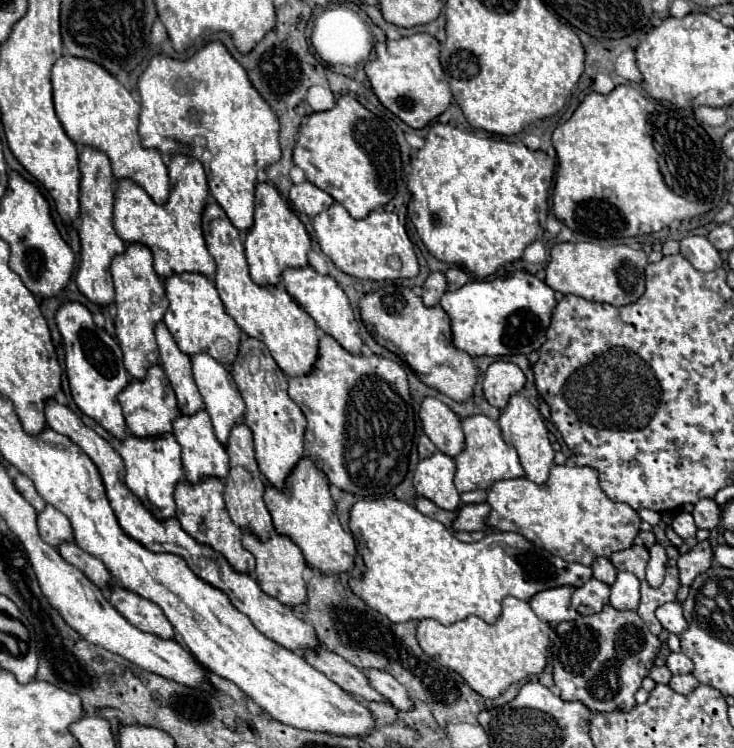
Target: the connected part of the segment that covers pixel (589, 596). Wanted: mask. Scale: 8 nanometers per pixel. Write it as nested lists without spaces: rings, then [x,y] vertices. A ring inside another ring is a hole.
[[[591,578],[573,592],[573,606],[579,614],[595,614],[609,602],[609,586]]]

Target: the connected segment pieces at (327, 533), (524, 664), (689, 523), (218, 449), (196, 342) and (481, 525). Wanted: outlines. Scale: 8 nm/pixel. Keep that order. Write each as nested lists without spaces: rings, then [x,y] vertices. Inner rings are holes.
[[[303,456],[295,464],[283,488],[275,488],[273,484],[267,482],[265,504],[271,512],[275,530],[279,534],[289,536],[301,548],[309,566],[325,574],[339,574],[339,572],[347,572],[353,568],[355,539],[339,524],[339,518],[333,512],[335,502],[329,494],[327,476],[311,462],[311,458]]]
[[[507,596],[503,598],[503,614],[495,624],[487,624],[479,616],[469,616],[451,626],[425,618],[419,620],[417,640],[427,656],[435,658],[441,666],[459,672],[483,698],[497,698],[521,678],[543,672],[547,664],[549,632],[551,626],[531,610],[529,602]]]
[[[679,512],[679,514],[673,518],[671,526],[673,526],[673,530],[675,530],[683,540],[695,536],[695,532],[697,532],[695,520],[693,520],[693,516],[691,516],[689,512]]]
[[[197,410],[191,416],[181,414],[175,422],[173,422],[173,436],[177,438],[177,442],[181,444],[181,460],[183,460],[183,470],[185,470],[185,478],[189,482],[197,482],[203,476],[217,476],[217,478],[225,478],[229,474],[229,456],[225,452],[225,446],[217,440],[213,426],[211,426],[211,418],[207,414],[207,410]]]
[[[183,272],[183,274],[173,274],[165,278],[163,286],[165,286],[167,300],[169,300],[169,308],[163,320],[169,332],[175,336],[175,342],[179,344],[179,348],[189,356],[197,352],[207,352],[215,360],[223,364],[231,364],[237,356],[241,330],[237,322],[225,312],[223,300],[219,298],[215,284],[205,274]],[[217,342],[227,342],[227,344],[217,344]]]
[[[481,502],[481,504],[463,504],[459,508],[459,514],[455,516],[453,524],[451,524],[451,530],[457,532],[457,530],[467,530],[467,532],[473,532],[473,530],[485,530],[485,518],[489,514],[489,504]]]

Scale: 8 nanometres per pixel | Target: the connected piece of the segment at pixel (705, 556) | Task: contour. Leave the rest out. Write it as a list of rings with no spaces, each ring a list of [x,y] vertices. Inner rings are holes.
[[[707,540],[699,542],[693,550],[679,556],[677,568],[679,568],[681,586],[691,586],[691,582],[711,566],[711,560],[713,560],[713,550]]]

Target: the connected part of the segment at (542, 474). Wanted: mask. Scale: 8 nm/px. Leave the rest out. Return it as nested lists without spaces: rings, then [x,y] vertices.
[[[513,394],[513,396],[517,396],[517,398],[509,398],[509,406],[499,416],[503,440],[515,446],[521,466],[525,470],[525,476],[535,484],[543,484],[549,478],[549,472],[553,468],[555,451],[552,448],[552,443],[549,442],[547,428],[541,420],[539,410],[523,394]]]

